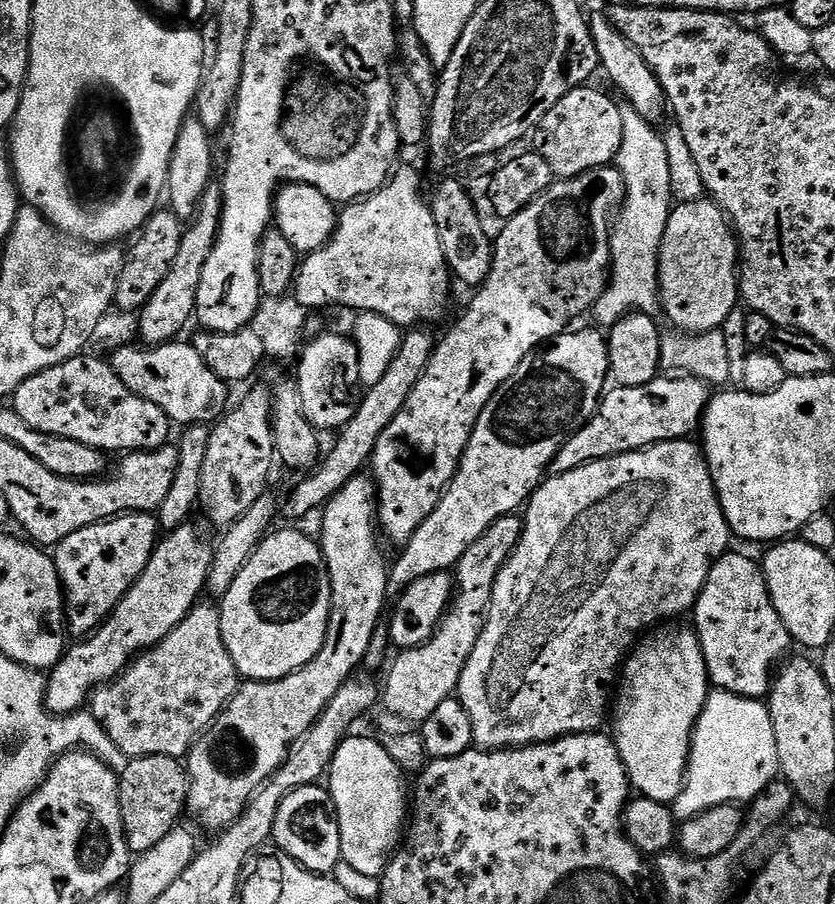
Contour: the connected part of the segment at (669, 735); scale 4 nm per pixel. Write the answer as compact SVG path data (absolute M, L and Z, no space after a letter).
M672 626L657 627L651 635L641 639L625 659L618 677L618 691L614 696L616 725L610 729L620 760L628 772L631 787L635 791L637 788L640 791L637 793L643 799L656 800L659 804L675 800L676 795L684 788L684 774L688 771L688 753L692 747L692 733L696 719L704 711L704 703L708 701L710 691L708 667L695 631L691 627L668 627Z

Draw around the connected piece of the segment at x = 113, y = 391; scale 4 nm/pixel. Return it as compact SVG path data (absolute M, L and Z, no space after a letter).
M71 356L69 360L55 364L53 368L34 373L16 387L10 397L10 404L16 409L18 416L34 430L42 430L42 434L54 434L58 438L70 438L105 453L132 452L135 448L159 450L169 443L170 421L167 414L146 397L131 392L111 363L107 359L99 360L96 356Z

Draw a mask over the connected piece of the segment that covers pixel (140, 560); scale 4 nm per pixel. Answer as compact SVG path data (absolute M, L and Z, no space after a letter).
M121 514L100 524L86 526L55 545L54 559L66 601L66 624L71 631L73 628L80 636L86 635L87 632L95 633L112 615L116 605L124 599L124 595L130 591L135 580L146 570L158 543L156 532L158 533L158 520L155 515Z

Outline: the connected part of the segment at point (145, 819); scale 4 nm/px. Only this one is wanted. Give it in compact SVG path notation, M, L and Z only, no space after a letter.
M138 756L125 764L119 773L122 826L128 851L139 854L154 850L181 823L180 815L190 804L190 781L187 767L175 756Z

